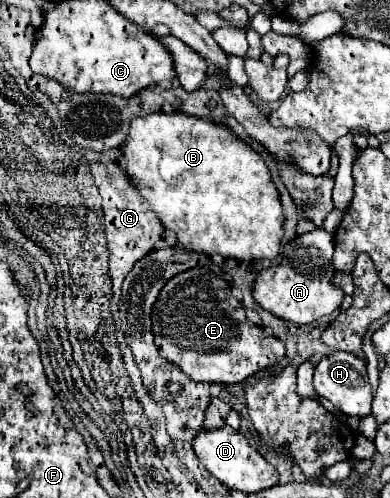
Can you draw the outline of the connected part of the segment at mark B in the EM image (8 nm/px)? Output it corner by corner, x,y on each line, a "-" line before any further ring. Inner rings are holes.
158,112
158,114
150,114
148,118
134,118
132,124
130,124
128,136
122,144
122,156
126,160
126,174
132,180
132,184
138,188
138,192
148,202
148,206
158,214
162,226
176,232
176,242
182,244
184,248
198,252
198,254
208,254
208,256
220,254
222,258
234,258
234,260
264,260
264,258
274,260
278,256
280,240
284,236
284,230
282,230
284,214
282,214
282,208
280,208
276,186
270,178
270,172
268,172
262,156
256,150
252,150
248,144
244,144
240,138
236,138
226,126
218,126
214,122
200,120
196,116
188,116
188,114
182,114
182,112
172,112
172,114

